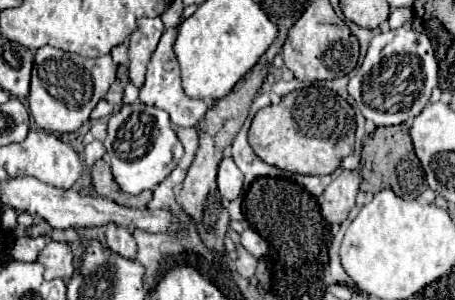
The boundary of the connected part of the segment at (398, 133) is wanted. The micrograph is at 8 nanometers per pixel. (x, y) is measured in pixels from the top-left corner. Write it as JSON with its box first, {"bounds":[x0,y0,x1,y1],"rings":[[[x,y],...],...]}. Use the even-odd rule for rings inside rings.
{"bounds":[359,125,425,199],"rings":[[[393,125],[393,127],[377,127],[373,133],[369,133],[363,139],[363,153],[361,153],[361,165],[359,165],[365,183],[373,191],[381,189],[393,189],[403,199],[415,199],[425,189],[425,171],[413,151],[413,143],[409,137],[407,125]]]}

